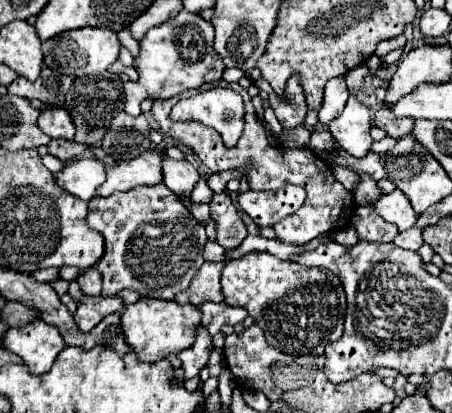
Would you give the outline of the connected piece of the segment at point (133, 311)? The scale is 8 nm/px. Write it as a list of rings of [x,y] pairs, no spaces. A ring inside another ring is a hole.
[[[143,298],[121,312],[121,330],[131,352],[137,354],[141,362],[159,362],[169,354],[177,354],[193,344],[197,324],[201,322],[201,310],[191,304],[177,304],[175,300],[155,300]]]

